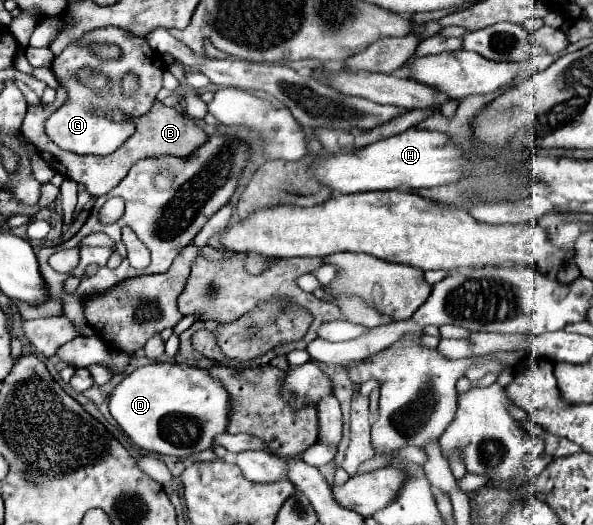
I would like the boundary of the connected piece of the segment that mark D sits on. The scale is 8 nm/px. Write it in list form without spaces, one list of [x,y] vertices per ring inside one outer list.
[[[153,362],[133,370],[113,392],[109,402],[111,416],[125,430],[125,434],[143,450],[169,454],[177,458],[185,458],[197,452],[203,452],[215,444],[215,438],[227,432],[227,422],[231,414],[231,398],[219,378],[215,378],[209,370],[179,362]]]

